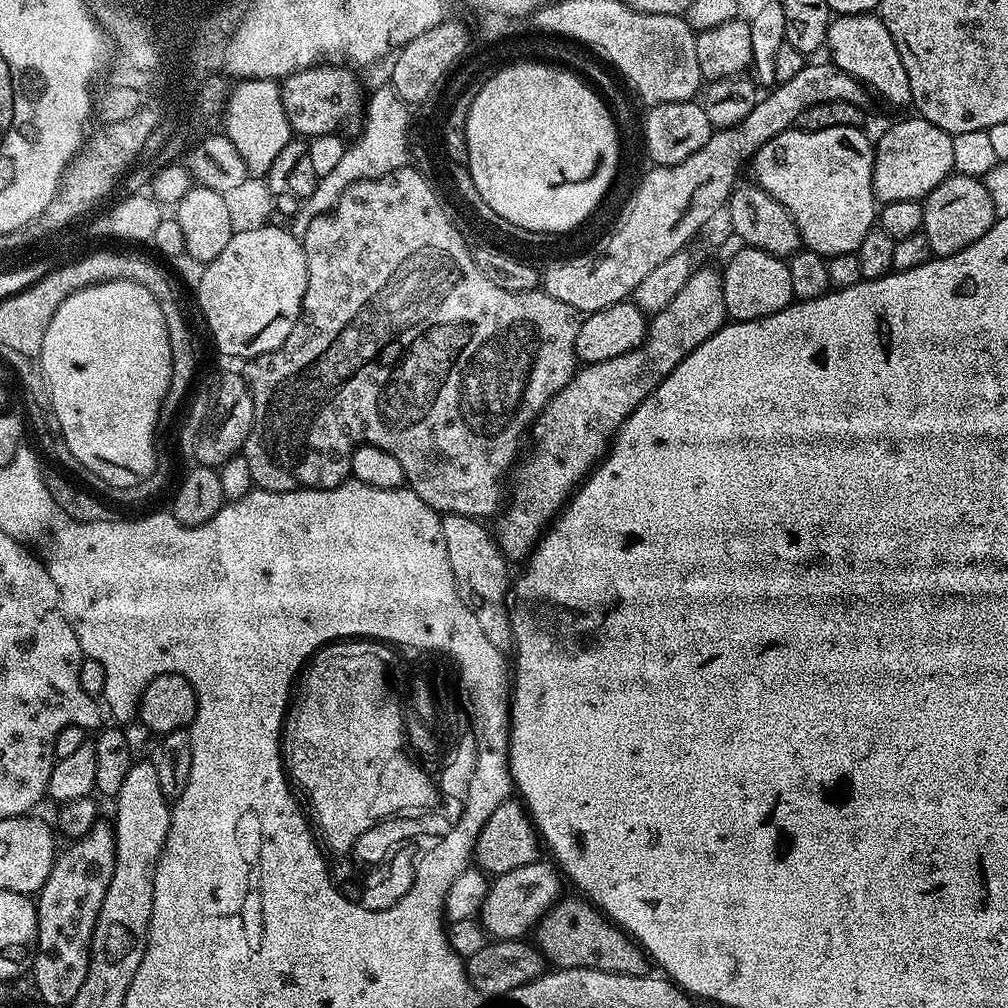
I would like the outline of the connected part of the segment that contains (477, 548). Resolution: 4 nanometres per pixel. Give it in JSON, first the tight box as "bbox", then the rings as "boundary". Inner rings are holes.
{"bbox":[441,514,513,650],"boundary":[[[462,514],[441,515],[442,538],[446,538],[446,554],[450,554],[450,570],[454,574],[456,592],[462,598],[462,602],[478,618],[478,626],[482,634],[486,634],[491,648],[508,650],[513,647],[512,624],[508,620],[508,601],[510,599],[510,576],[508,580],[509,561],[503,552],[497,539],[483,528],[481,521],[475,516],[463,516]]]}

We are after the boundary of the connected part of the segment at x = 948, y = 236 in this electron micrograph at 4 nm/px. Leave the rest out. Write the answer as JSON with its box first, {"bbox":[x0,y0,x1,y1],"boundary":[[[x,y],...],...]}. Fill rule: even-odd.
{"bbox":[923,174,997,257],"boundary":[[[953,174],[946,177],[929,196],[925,196],[924,206],[924,227],[923,232],[926,238],[930,238],[930,250],[933,257],[953,256],[966,246],[978,242],[986,230],[996,225],[997,214],[994,208],[994,200],[990,191],[984,185],[983,179],[978,176],[961,176]]]}

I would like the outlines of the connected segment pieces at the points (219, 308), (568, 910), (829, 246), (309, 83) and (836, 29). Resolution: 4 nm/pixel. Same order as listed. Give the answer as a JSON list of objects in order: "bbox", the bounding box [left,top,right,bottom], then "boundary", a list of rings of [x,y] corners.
[{"bbox":[196,222,308,362],"boundary":[[[268,222],[263,227],[246,230],[245,232],[233,231],[230,242],[226,242],[222,254],[218,254],[218,258],[214,258],[210,263],[203,265],[200,281],[196,284],[196,300],[200,303],[200,312],[204,315],[204,320],[208,323],[208,328],[212,331],[212,340],[216,343],[216,348],[224,356],[237,356],[240,362],[247,362],[254,359],[255,356],[261,356],[267,352],[278,350],[278,346],[282,346],[282,342],[286,342],[286,338],[290,338],[290,330],[294,330],[294,326],[300,317],[302,310],[302,302],[306,294],[306,282],[308,275],[306,274],[306,254],[304,253],[304,245],[301,237],[296,236],[292,232],[287,232],[284,228],[275,228],[274,223]]]},{"bbox":[534,895,650,976],"boundary":[[[571,895],[557,900],[534,925],[534,943],[545,961],[556,968],[585,968],[627,976],[649,975],[650,961],[644,949],[587,900]]]},{"bbox":[750,126,878,258],"boundary":[[[830,126],[813,132],[779,132],[750,160],[755,183],[786,206],[798,226],[803,247],[825,258],[856,252],[862,246],[862,238],[866,238],[878,220],[878,201],[872,185],[876,149],[873,137],[868,137],[864,130],[860,126]]]},{"bbox":[280,62,366,138],"boundary":[[[325,62],[310,68],[301,68],[293,76],[287,77],[280,84],[282,94],[282,104],[284,112],[288,115],[288,121],[293,133],[299,134],[304,138],[315,138],[339,133],[339,128],[345,128],[353,134],[359,133],[362,128],[362,117],[366,112],[366,92],[360,89],[360,80],[355,76],[351,67],[339,62]]]},{"bbox":[826,12,912,108],"boundary":[[[863,12],[853,16],[836,16],[828,25],[826,52],[832,55],[829,56],[831,63],[846,70],[846,74],[860,81],[875,95],[877,92],[886,103],[893,104],[896,108],[902,107],[903,104],[912,104],[910,78],[906,78],[906,66],[902,66],[898,46],[894,46],[894,38],[890,30],[886,30],[879,15]]]}]

